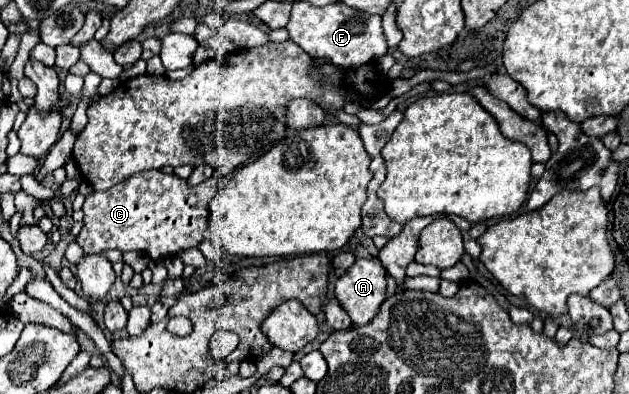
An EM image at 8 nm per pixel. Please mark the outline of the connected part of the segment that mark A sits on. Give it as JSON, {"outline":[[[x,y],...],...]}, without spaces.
{"outline":[[[377,257],[357,259],[335,283],[335,297],[349,313],[353,325],[369,323],[385,301],[387,273]]]}

